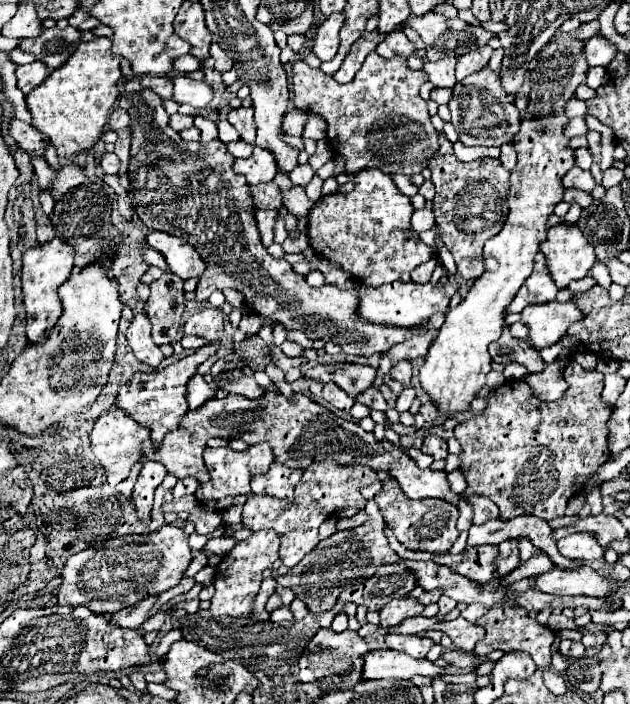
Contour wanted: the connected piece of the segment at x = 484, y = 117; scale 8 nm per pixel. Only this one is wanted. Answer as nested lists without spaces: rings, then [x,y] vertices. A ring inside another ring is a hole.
[[[489,67],[471,73],[465,81],[455,83],[453,87],[453,97],[449,101],[449,111],[451,111],[451,123],[455,125],[455,129],[459,131],[469,131],[475,129],[477,123],[479,127],[497,127],[497,125],[509,125],[509,123],[517,123],[519,121],[519,111],[513,105],[513,101],[507,99],[507,95],[503,97],[503,89],[499,85],[499,75],[493,73]]]

